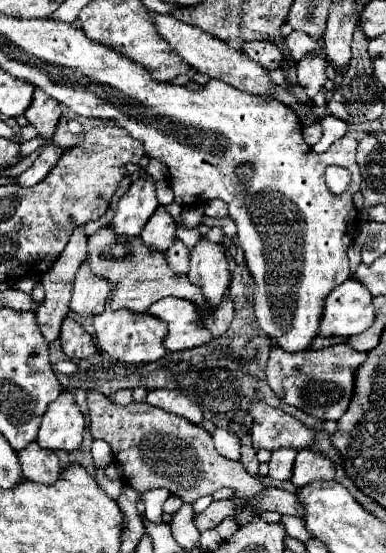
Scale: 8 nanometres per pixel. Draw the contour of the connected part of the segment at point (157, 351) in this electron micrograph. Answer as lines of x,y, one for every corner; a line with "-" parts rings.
108,304
102,314
94,316
94,330
96,330
98,348
118,362
126,362
126,364
156,362
168,352
162,346
162,338
166,336
166,322
146,312
134,314
132,310
112,310

